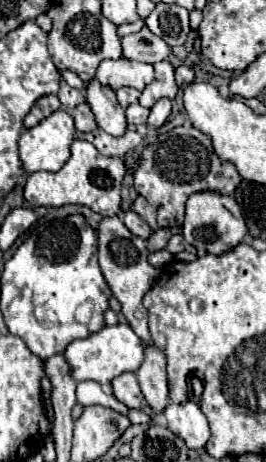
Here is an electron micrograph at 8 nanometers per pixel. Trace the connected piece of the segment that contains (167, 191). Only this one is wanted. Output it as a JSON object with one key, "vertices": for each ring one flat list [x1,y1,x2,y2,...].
{"vertices":[[190,123,158,135,154,143,144,147,140,165,134,171,134,187,156,207,160,227,180,227,184,223,184,205,192,193,214,191,232,195,240,181,236,167,228,161,220,161,212,149,210,137,194,129]]}

